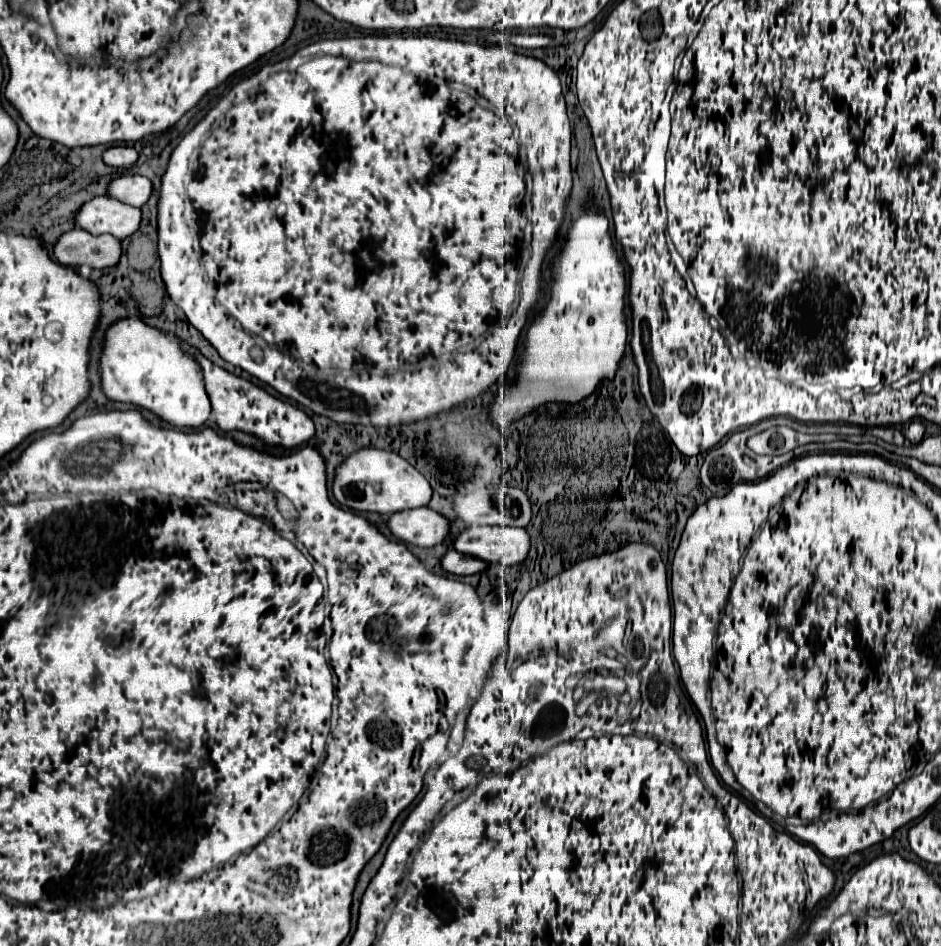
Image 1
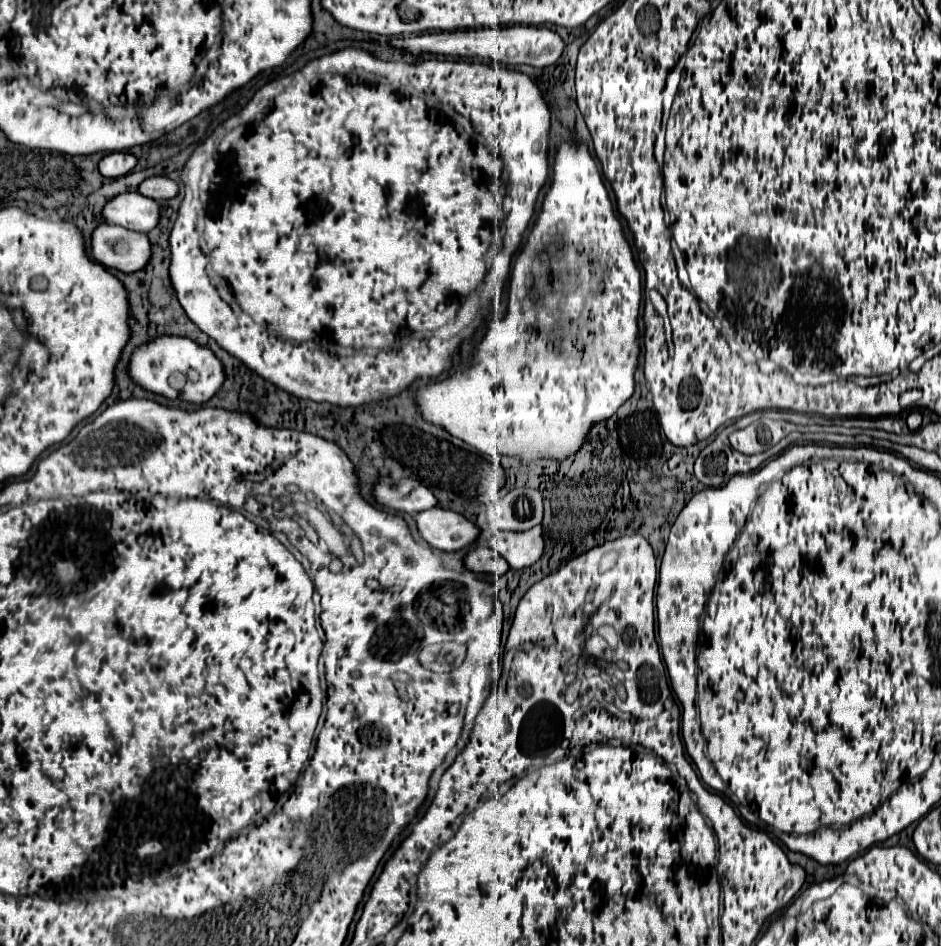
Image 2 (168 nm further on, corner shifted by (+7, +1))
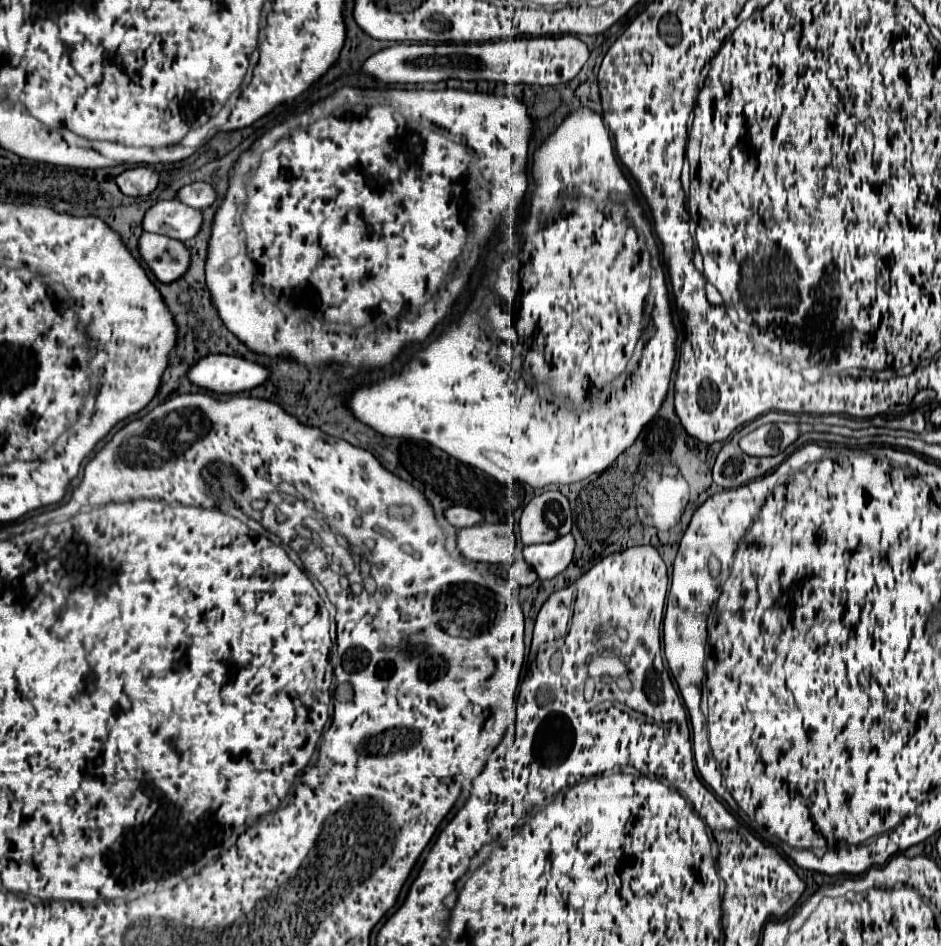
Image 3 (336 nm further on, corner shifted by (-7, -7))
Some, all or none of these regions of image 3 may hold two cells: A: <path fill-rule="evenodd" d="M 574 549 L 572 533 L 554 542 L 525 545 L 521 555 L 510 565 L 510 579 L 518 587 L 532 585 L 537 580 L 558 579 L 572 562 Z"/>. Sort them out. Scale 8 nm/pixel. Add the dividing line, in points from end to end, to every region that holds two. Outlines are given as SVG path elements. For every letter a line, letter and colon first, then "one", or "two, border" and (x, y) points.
A: two, border (518, 556), (533, 569), (538, 579)

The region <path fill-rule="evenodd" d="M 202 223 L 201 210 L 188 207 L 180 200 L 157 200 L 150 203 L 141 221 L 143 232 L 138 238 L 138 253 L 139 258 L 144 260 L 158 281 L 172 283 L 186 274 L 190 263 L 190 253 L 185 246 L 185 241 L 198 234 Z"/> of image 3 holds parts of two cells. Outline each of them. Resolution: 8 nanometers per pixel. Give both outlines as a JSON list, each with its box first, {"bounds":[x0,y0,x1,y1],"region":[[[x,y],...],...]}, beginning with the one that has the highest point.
[{"bounds":[141,199,202,242],"region":[[[177,199],[150,203],[141,221],[143,232],[165,235],[182,242],[197,235],[202,223],[201,210],[188,207]]]},{"bounds":[138,232,190,283],"region":[[[142,232],[138,238],[138,253],[162,283],[172,283],[182,277],[190,263],[185,242],[155,233]]]}]

